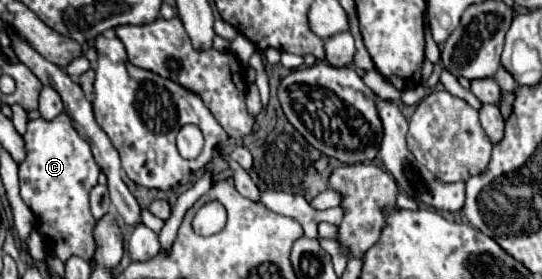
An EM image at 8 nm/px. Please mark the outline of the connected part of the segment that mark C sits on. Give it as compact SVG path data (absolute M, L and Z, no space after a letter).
M59 113L51 121L43 117L29 121L23 139L27 155L19 165L21 199L37 217L35 229L45 239L47 255L59 257L63 263L69 257L91 261L95 217L89 211L89 193L97 185L101 169L91 155L89 143L79 137L67 113Z

